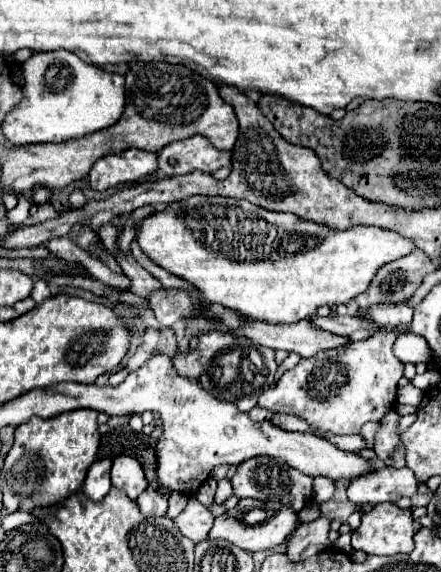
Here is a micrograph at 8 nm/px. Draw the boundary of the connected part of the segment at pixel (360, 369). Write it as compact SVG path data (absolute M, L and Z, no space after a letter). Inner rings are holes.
M383 327L373 337L349 343L341 349L331 349L325 353L317 353L311 359L303 359L297 367L285 371L279 379L279 383L271 389L267 389L259 397L259 407L271 411L271 413L289 413L305 419L307 423L319 427L321 431L331 431L335 435L353 435L359 433L361 427L369 421L381 421L385 413L393 409L397 403L397 383L403 377L403 363L393 355L391 347L397 339L395 327ZM323 361L339 361L341 371L347 375L347 383L331 397L317 399L309 397L309 387L313 381L313 375L319 375L319 369L323 367Z

